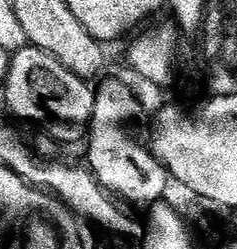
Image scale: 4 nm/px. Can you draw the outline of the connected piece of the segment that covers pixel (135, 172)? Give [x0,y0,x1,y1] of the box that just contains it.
[86,80,169,202]

